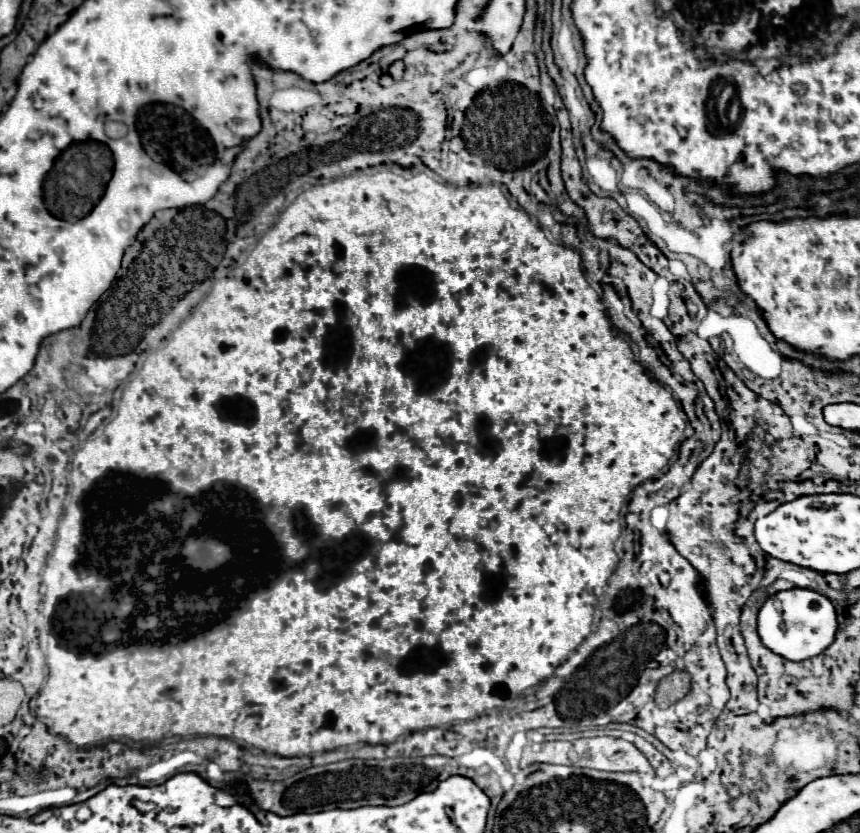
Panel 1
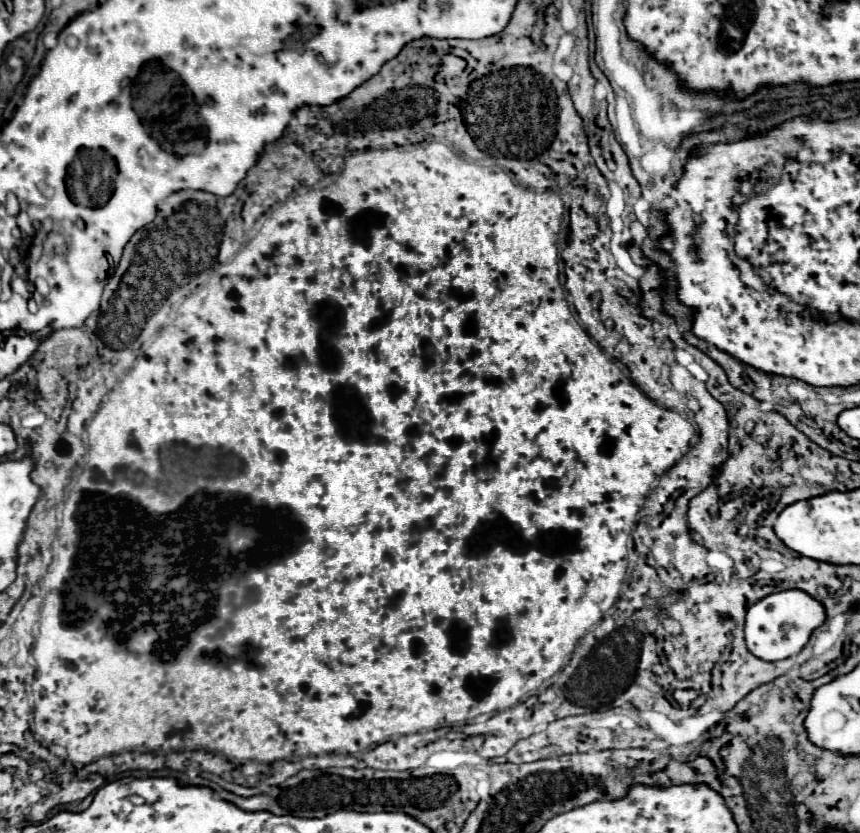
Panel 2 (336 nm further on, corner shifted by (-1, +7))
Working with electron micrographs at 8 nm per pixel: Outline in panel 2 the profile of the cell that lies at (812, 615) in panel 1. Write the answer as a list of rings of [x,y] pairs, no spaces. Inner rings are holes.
[[[787,589],[779,593],[771,593],[763,599],[759,599],[755,605],[747,611],[745,621],[745,641],[753,655],[757,655],[763,661],[781,661],[791,655],[797,655],[809,641],[811,633],[825,623],[825,607],[811,599],[805,591],[799,589]]]

